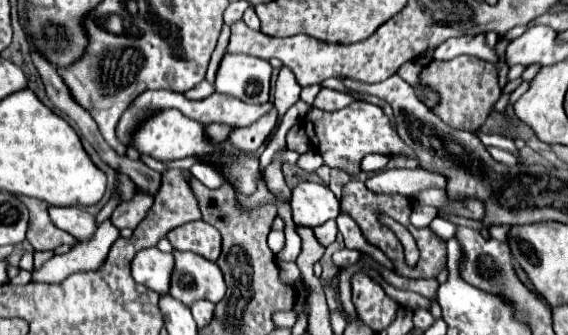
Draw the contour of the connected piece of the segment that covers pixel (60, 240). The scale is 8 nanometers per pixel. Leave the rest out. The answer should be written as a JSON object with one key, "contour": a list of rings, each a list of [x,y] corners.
{"contour":[[[20,197],[20,201],[30,209],[30,225],[28,225],[28,235],[26,239],[36,251],[54,251],[56,247],[64,243],[78,243],[76,239],[70,237],[70,233],[62,233],[50,217],[48,217],[48,205],[38,201],[38,199],[28,199]]]}

